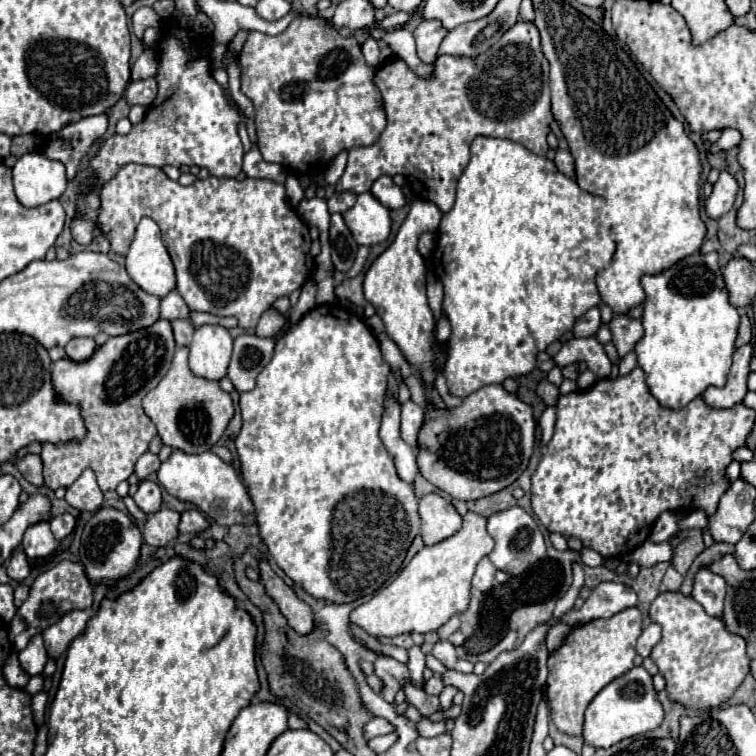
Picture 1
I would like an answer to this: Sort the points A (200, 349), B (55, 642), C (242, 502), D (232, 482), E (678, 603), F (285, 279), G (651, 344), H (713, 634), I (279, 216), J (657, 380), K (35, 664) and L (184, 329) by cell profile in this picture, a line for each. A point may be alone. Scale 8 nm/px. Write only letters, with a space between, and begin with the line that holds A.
A
B
C D
E H
F I
G J
K
L

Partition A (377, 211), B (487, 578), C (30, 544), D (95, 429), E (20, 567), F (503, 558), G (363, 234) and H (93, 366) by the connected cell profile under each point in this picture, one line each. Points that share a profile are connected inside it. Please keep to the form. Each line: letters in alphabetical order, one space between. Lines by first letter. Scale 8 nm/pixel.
A G
B
C
D H
E
F

